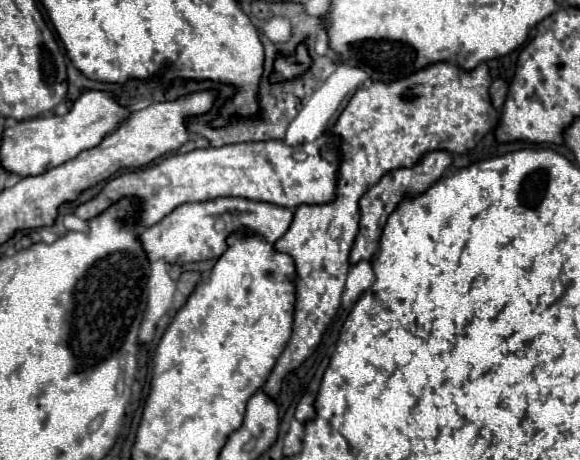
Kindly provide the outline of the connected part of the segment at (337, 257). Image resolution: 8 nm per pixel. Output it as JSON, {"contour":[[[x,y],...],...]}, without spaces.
{"contour":[[[435,63],[393,83],[371,83],[361,87],[349,99],[349,105],[331,129],[343,139],[337,199],[327,205],[297,207],[289,231],[275,243],[275,251],[287,253],[295,261],[297,301],[293,313],[293,335],[263,387],[267,397],[279,397],[283,377],[297,369],[317,349],[327,325],[341,305],[349,273],[349,251],[359,231],[357,203],[361,195],[389,173],[389,169],[415,165],[417,157],[421,157],[425,149],[449,149],[449,153],[457,155],[471,151],[499,119],[499,113],[491,105],[489,87],[491,75],[485,63],[473,71],[461,71],[451,63]]]}

